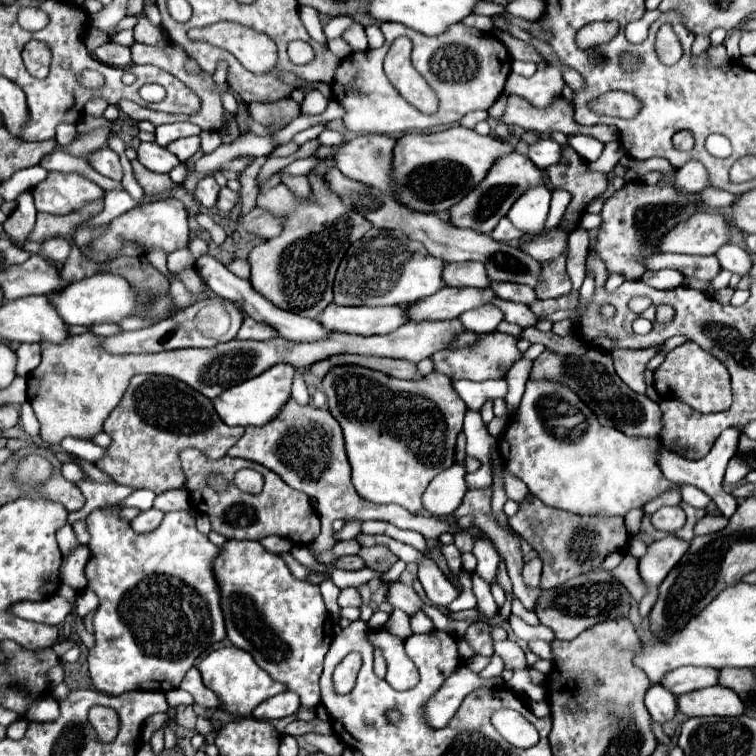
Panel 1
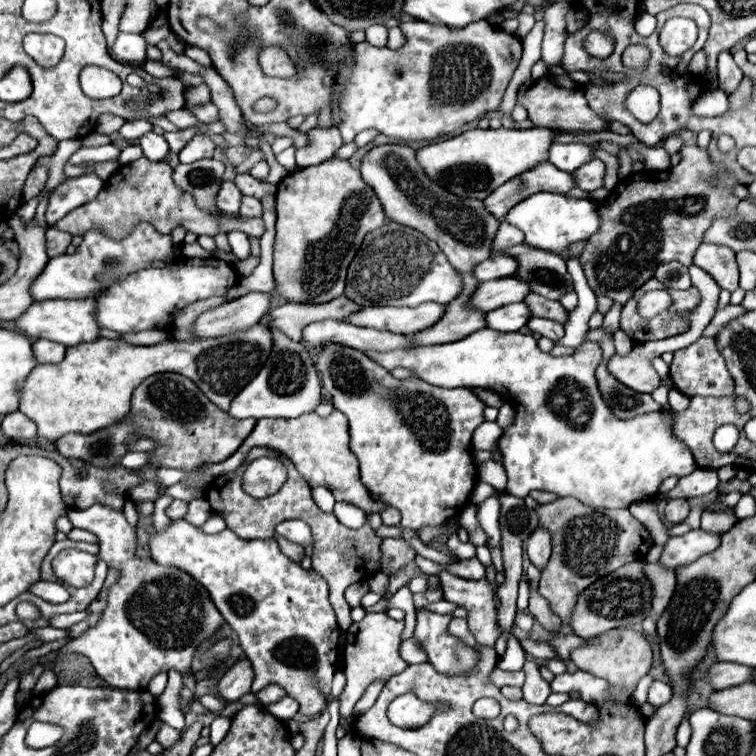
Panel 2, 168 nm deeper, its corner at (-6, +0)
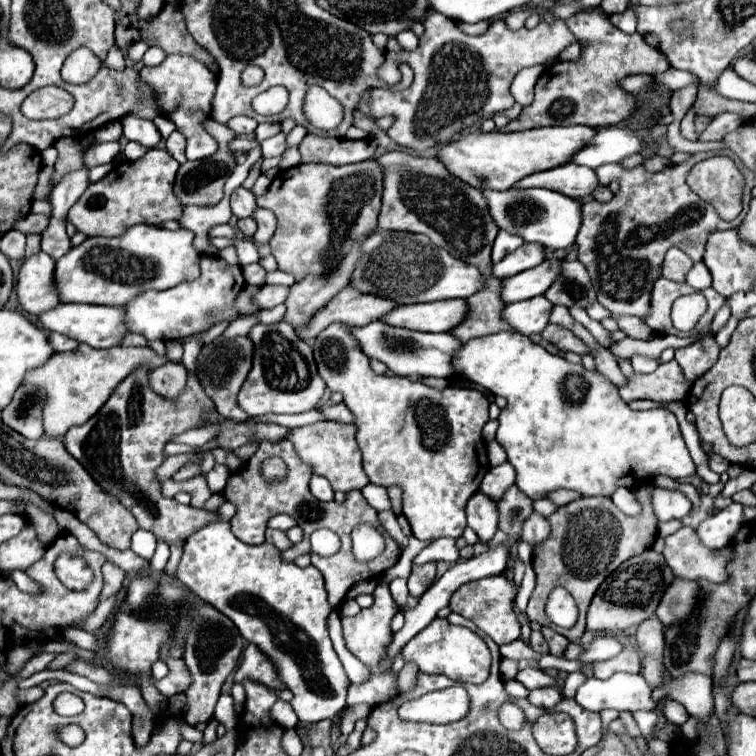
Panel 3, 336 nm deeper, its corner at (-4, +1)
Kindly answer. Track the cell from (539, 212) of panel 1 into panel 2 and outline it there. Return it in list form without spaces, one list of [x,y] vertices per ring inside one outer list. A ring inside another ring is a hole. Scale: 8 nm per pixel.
[[[540,193],[520,201],[512,211],[508,211],[506,221],[524,231],[528,245],[556,253],[564,253],[570,243],[586,241],[600,231],[600,215],[594,201],[574,199],[556,193]]]

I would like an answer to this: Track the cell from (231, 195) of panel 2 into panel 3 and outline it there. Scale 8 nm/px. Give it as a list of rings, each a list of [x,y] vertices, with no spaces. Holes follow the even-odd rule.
[[[236,188],[232,198],[230,198],[230,206],[232,206],[232,214],[236,214],[238,218],[246,218],[246,216],[252,216],[258,208],[256,204],[256,196],[246,190],[246,188]]]

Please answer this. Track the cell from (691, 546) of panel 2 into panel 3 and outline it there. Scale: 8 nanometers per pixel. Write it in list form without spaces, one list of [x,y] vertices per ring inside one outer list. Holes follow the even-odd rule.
[[[734,502],[728,508],[724,508],[724,510],[712,514],[710,518],[706,518],[698,526],[698,536],[700,536],[702,544],[706,544],[710,548],[722,548],[722,546],[730,544],[734,534],[746,522],[742,510],[744,510],[744,506]]]

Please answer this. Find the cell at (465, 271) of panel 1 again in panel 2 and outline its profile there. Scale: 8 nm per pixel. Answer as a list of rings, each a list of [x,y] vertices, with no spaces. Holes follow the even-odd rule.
[[[506,255],[500,257],[488,257],[480,265],[474,267],[474,277],[478,281],[490,281],[490,279],[502,279],[512,277],[516,273],[516,259],[506,259]]]

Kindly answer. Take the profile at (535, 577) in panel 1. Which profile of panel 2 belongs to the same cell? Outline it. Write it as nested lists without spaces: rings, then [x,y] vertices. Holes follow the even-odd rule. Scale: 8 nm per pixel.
[[[536,529],[528,539],[528,557],[532,565],[536,565],[540,571],[546,567],[550,559],[550,535],[548,531]]]

